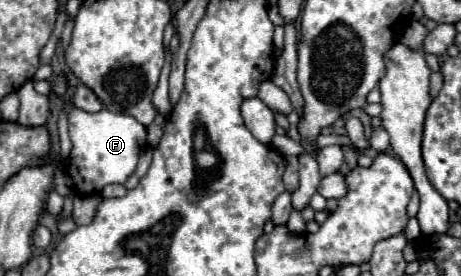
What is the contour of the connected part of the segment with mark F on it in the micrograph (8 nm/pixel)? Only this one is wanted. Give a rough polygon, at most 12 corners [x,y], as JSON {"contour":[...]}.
{"contour":[[107,109],[69,111],[77,193],[123,185],[145,127]]}

